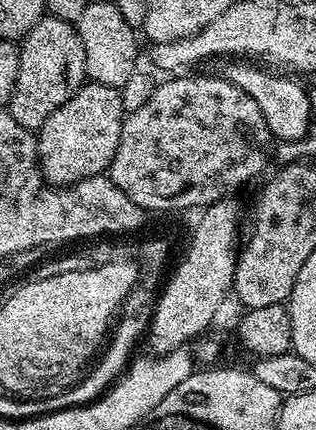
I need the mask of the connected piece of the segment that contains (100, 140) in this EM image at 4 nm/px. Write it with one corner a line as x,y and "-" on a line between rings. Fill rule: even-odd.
87,83
64,103
37,130
38,168
49,184
55,187
74,185
85,177
105,174
120,143
124,110
119,90
107,85

